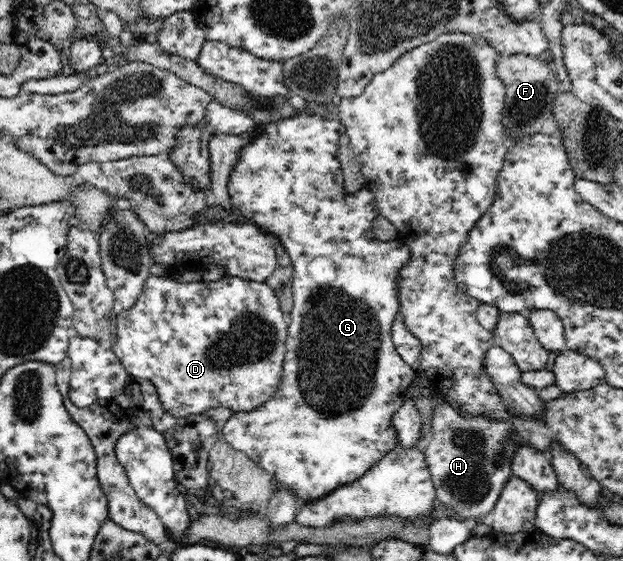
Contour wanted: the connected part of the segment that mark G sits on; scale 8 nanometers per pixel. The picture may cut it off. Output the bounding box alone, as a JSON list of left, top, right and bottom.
[221,113,415,503]

